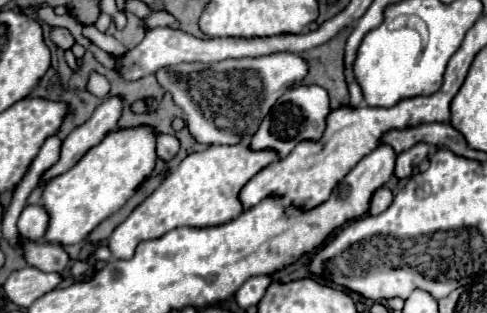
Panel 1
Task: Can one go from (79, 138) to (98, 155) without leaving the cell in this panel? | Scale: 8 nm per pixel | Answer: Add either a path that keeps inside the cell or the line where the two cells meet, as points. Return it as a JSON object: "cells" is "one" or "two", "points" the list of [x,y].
{"cells":"two","points":[[45,184],[48,184],[54,177],[58,177],[58,175],[62,175],[62,173],[72,169],[94,145],[97,145],[110,131],[117,129]]}

